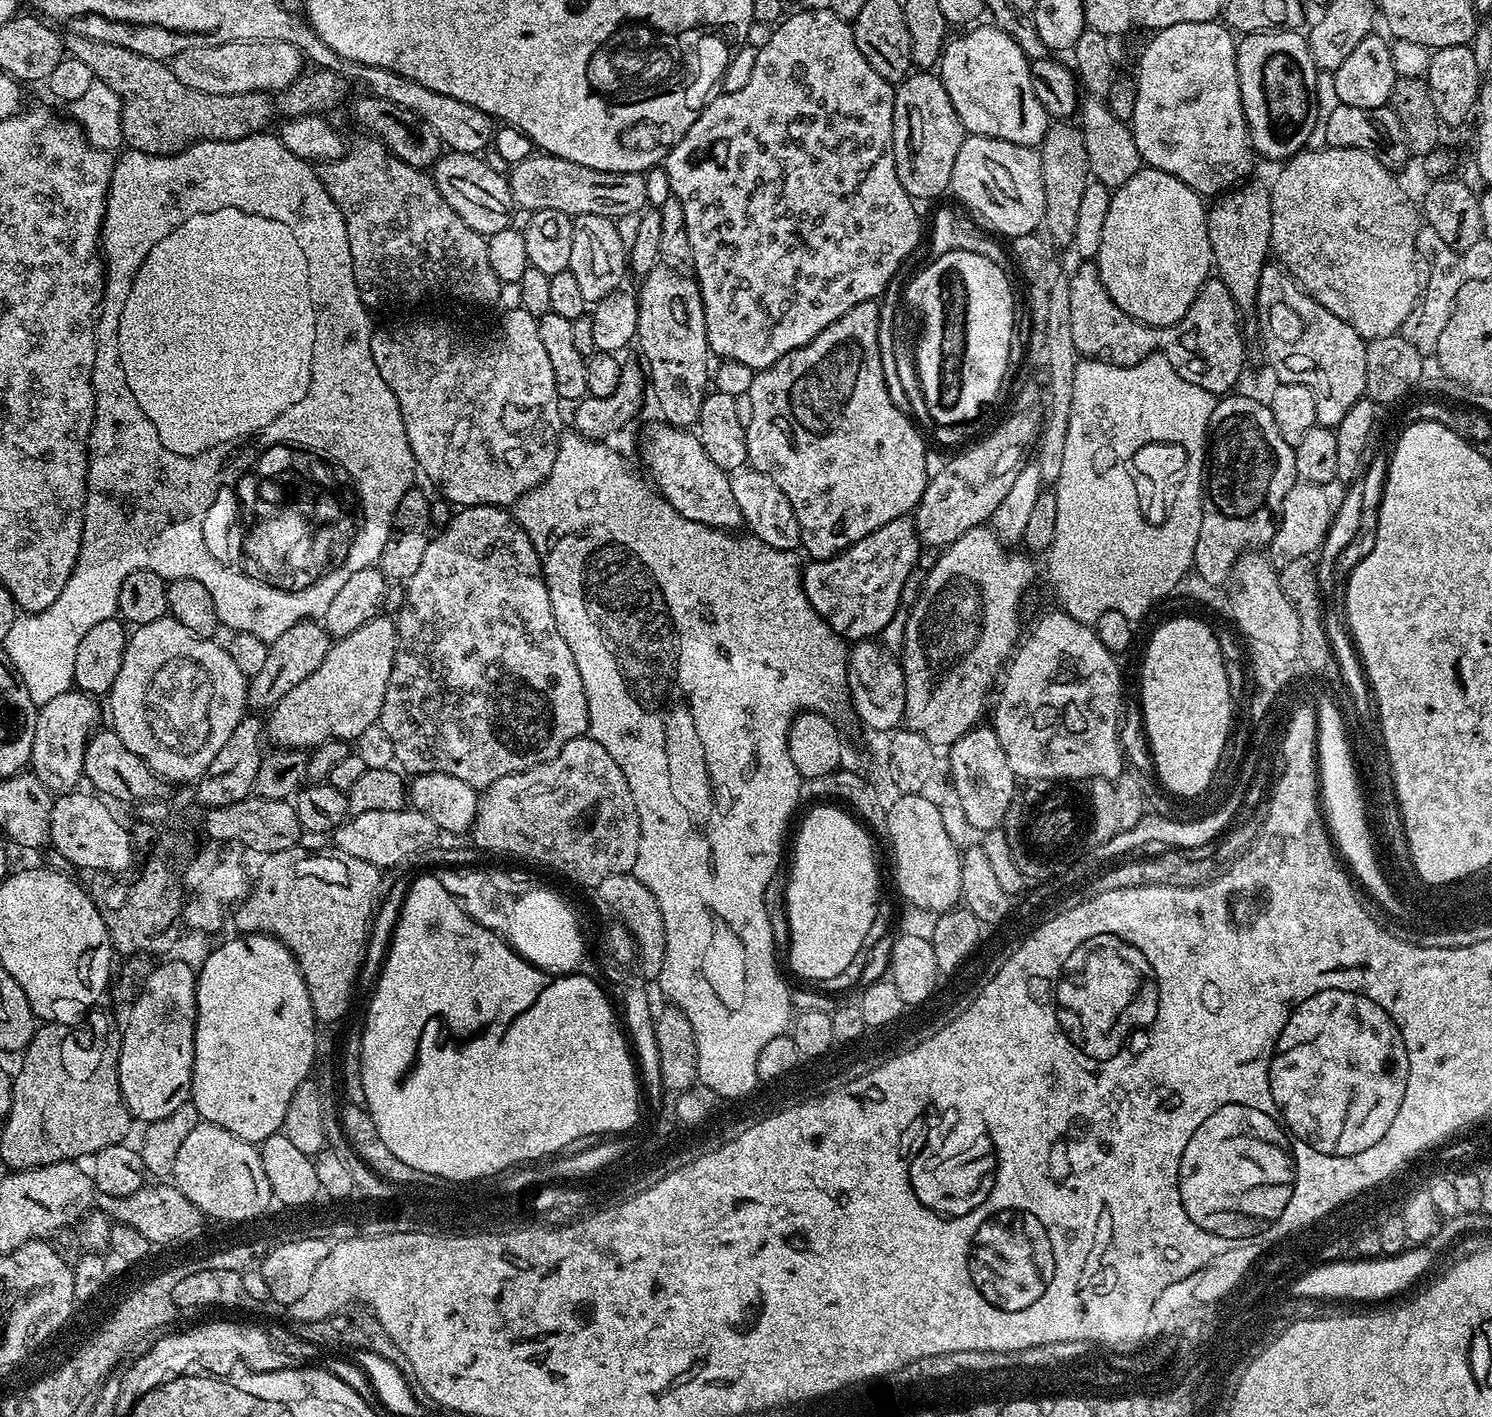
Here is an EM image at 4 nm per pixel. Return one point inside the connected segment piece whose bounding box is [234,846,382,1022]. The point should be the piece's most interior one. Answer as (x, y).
(321, 907)

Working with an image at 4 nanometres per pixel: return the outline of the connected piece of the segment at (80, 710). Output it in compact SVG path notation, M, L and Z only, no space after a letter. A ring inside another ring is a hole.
M73 690L66 694L58 694L58 698L50 698L50 702L39 705L34 726L30 771L49 792L70 792L79 785L76 783L81 783L88 737L97 731L101 723L100 708L96 704L99 703L88 693Z

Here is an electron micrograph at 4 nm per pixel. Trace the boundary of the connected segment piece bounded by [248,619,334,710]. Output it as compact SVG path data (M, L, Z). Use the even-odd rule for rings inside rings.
M315 619L298 622L294 626L290 626L290 630L278 634L278 638L268 645L266 662L262 665L262 670L258 670L258 674L254 674L248 680L248 708L252 710L271 709L272 705L280 701L281 696L294 690L294 686L298 686L298 682L310 678L310 674L314 674L314 670L318 670L318 666L322 666L322 658L326 658L333 642L333 637L329 636L328 631L324 629L323 623L317 622Z

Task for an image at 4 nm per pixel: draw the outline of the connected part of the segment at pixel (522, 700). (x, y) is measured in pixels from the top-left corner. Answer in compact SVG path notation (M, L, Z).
M494 504L461 507L452 519L433 535L430 546L426 546L426 554L422 557L422 566L414 570L405 588L408 589L404 592L404 605L401 606L400 613L395 613L394 616L396 657L390 670L386 698L382 702L378 721L378 728L384 731L381 732L383 739L393 743L395 763L405 773L412 776L421 776L427 772L454 774L454 778L462 778L462 782L472 788L483 790L498 782L498 778L506 778L506 774L530 770L542 762L550 762L550 758L557 756L562 746L566 746L566 742L587 733L588 703L586 690L582 686L582 674L578 674L574 654L570 654L570 646L566 646L566 638L562 638L554 622L554 610L550 606L550 594L538 554L511 511Z

